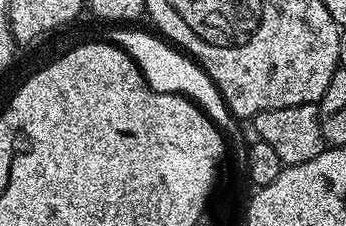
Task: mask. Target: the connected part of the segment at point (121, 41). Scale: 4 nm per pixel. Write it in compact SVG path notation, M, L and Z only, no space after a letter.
M113 27L109 29L111 31L107 37L110 42L116 44L121 51L125 51L132 60L136 61L138 69L143 73L144 79L151 85L153 91L192 99L224 136L239 136L240 122L230 113L229 106L223 101L218 87L211 81L209 74L202 69L201 65L192 56L179 50L158 34L139 31L135 28Z

